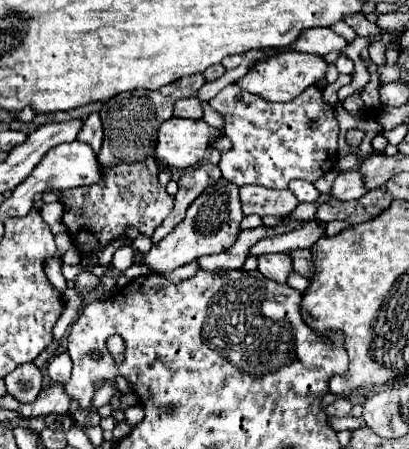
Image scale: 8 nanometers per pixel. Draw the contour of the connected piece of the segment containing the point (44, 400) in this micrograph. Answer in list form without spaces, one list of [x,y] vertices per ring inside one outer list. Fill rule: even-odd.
[[[53,385],[53,387],[43,389],[33,403],[21,405],[17,409],[17,415],[27,417],[27,419],[39,417],[39,415],[47,415],[47,413],[65,415],[69,411],[69,403],[71,403],[71,399],[63,391],[63,385]]]

